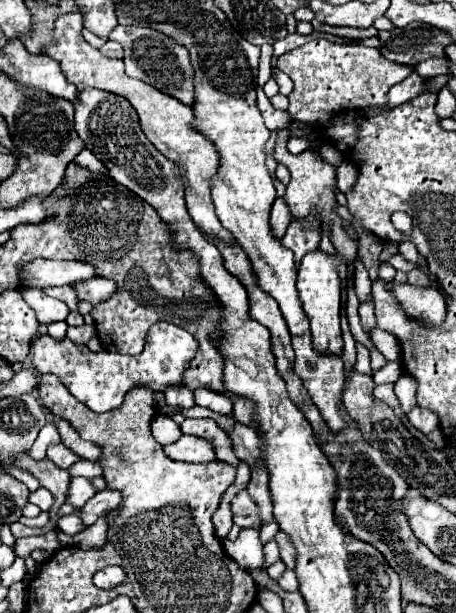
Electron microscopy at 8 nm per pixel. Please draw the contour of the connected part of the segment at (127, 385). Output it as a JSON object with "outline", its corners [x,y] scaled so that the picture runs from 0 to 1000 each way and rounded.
{"outline":[[[342,525],[329,532],[320,548],[320,564],[303,581],[272,581],[254,574],[197,574],[184,561],[162,561],[149,551],[123,555],[114,548],[83,545],[70,555],[70,594],[88,610],[118,610],[149,633],[149,639],[202,672],[237,672],[268,659],[272,643],[294,630],[316,630],[329,636],[360,636],[368,630],[399,626],[399,610],[408,594],[417,594],[430,577],[434,561],[404,535],[373,525]]]}

